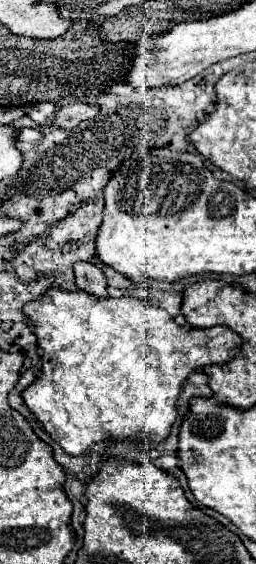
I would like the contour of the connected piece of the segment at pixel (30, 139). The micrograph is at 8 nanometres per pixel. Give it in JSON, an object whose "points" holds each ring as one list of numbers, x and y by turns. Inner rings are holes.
{"points":[[22,128,17,130,16,138,19,141,33,144,42,139,42,133,40,133,40,131,36,129]]}

